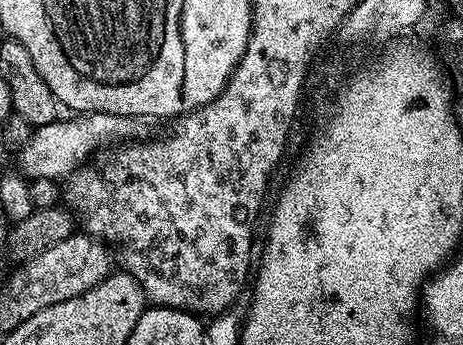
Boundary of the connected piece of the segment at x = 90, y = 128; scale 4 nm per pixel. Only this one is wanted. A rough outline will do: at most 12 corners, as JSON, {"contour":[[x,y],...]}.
{"contour":[[89,112],[31,132],[32,181],[64,179],[135,136],[131,116]]}

